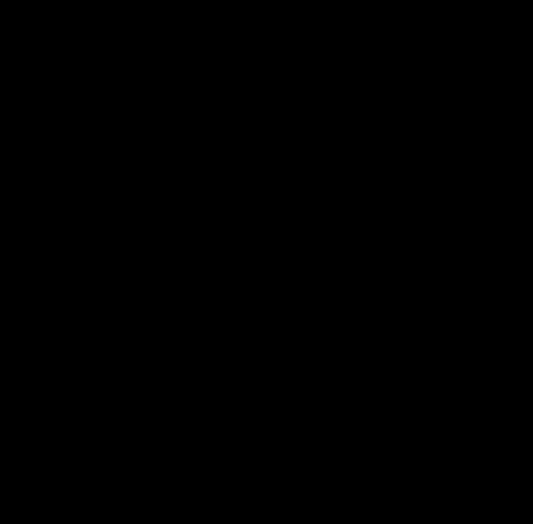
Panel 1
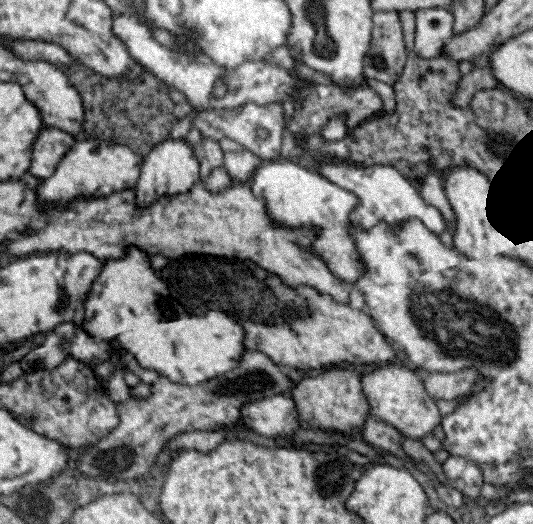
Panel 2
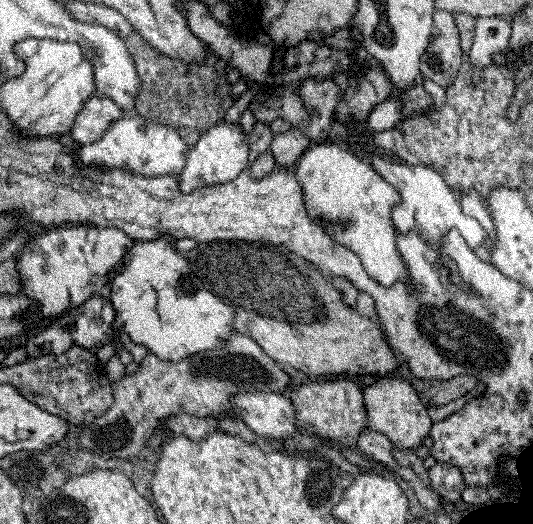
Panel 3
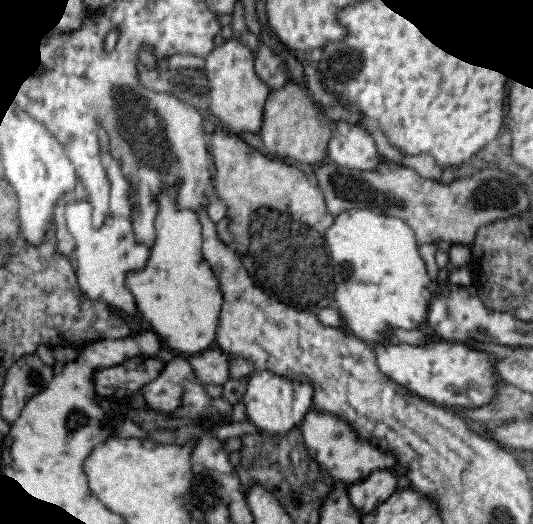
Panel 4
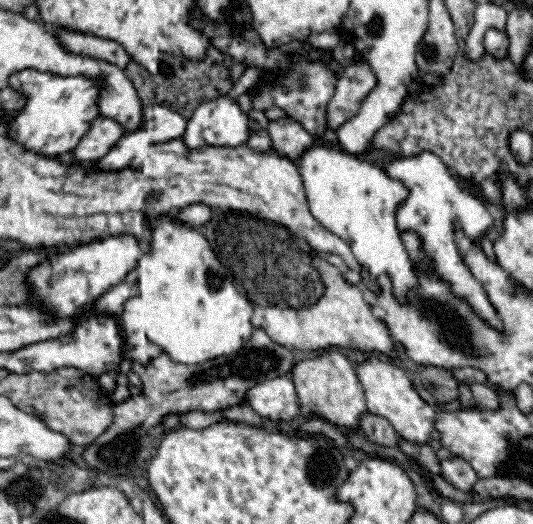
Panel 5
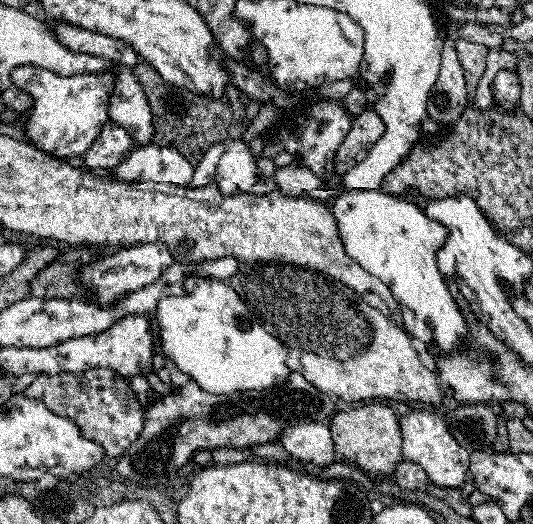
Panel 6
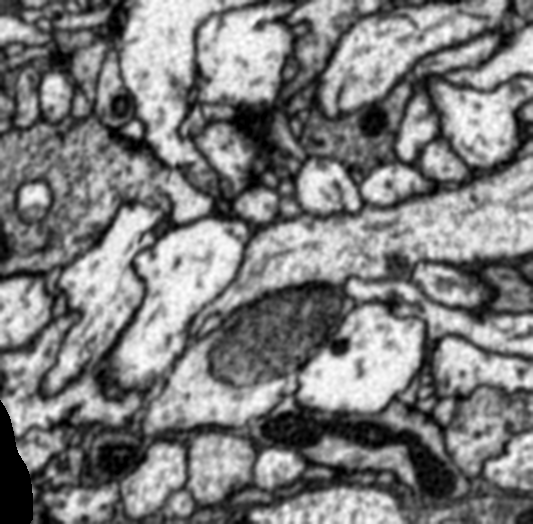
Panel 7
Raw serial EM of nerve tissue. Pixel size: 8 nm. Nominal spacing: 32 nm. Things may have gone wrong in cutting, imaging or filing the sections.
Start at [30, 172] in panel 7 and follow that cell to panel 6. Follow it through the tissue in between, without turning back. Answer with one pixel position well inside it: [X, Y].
[473, 166]

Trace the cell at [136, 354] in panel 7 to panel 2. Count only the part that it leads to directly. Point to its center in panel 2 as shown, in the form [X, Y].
[298, 197]

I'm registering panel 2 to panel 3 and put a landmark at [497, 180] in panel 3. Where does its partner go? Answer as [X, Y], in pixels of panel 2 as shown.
[456, 166]

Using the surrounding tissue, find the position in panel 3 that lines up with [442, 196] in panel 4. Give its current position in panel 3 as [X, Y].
[158, 408]

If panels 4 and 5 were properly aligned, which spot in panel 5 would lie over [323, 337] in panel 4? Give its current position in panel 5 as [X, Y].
[193, 192]

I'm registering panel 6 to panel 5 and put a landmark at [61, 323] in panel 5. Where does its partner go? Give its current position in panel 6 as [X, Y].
[97, 318]

